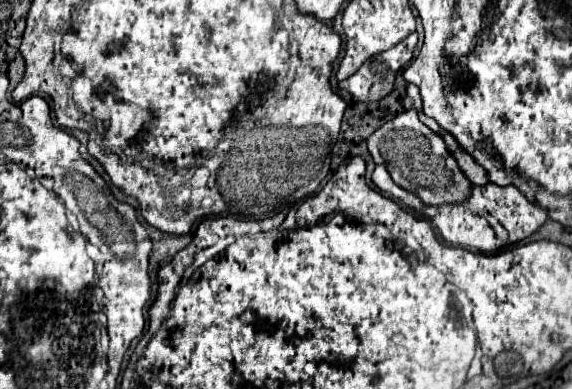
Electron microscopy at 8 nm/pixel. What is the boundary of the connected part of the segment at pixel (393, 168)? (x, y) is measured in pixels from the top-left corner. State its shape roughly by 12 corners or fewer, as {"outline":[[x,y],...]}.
{"outline":[[416,109],[368,137],[374,163],[426,205],[472,183]]}

